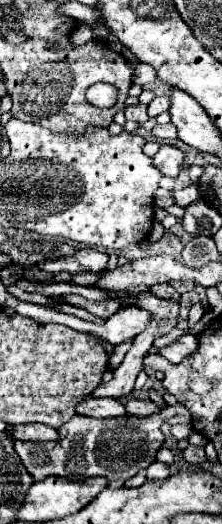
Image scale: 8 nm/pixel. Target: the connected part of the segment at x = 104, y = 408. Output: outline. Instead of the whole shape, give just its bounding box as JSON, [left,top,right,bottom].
[75,396,127,418]

